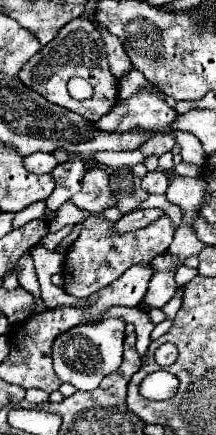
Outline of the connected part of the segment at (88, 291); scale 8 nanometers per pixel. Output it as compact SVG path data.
M91 214L83 222L79 238L71 244L71 248L65 254L65 262L63 262L65 286L63 286L63 290L75 298L85 298L85 296L95 294L103 286L117 280L133 264L151 264L155 256L165 254L173 240L173 232L175 230L171 226L169 216L161 216L157 222L149 224L147 228L119 234L119 232L115 232L113 222L109 222L105 216Z

